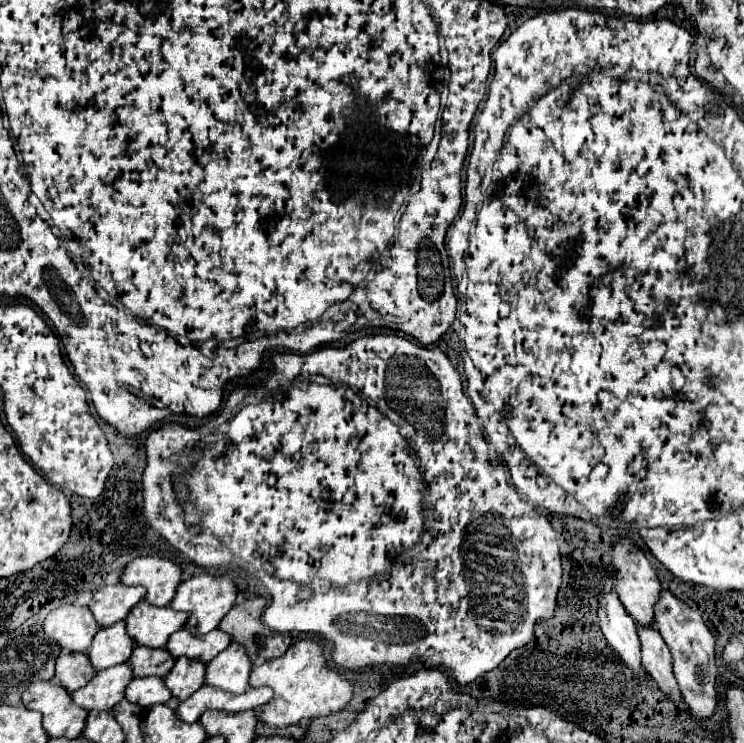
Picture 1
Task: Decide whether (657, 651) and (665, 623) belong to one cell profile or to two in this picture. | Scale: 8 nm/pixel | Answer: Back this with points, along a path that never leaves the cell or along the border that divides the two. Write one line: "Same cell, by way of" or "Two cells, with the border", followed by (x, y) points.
Two cells, with the border (653, 624), (670, 650), (673, 659), (673, 672), (682, 697)

